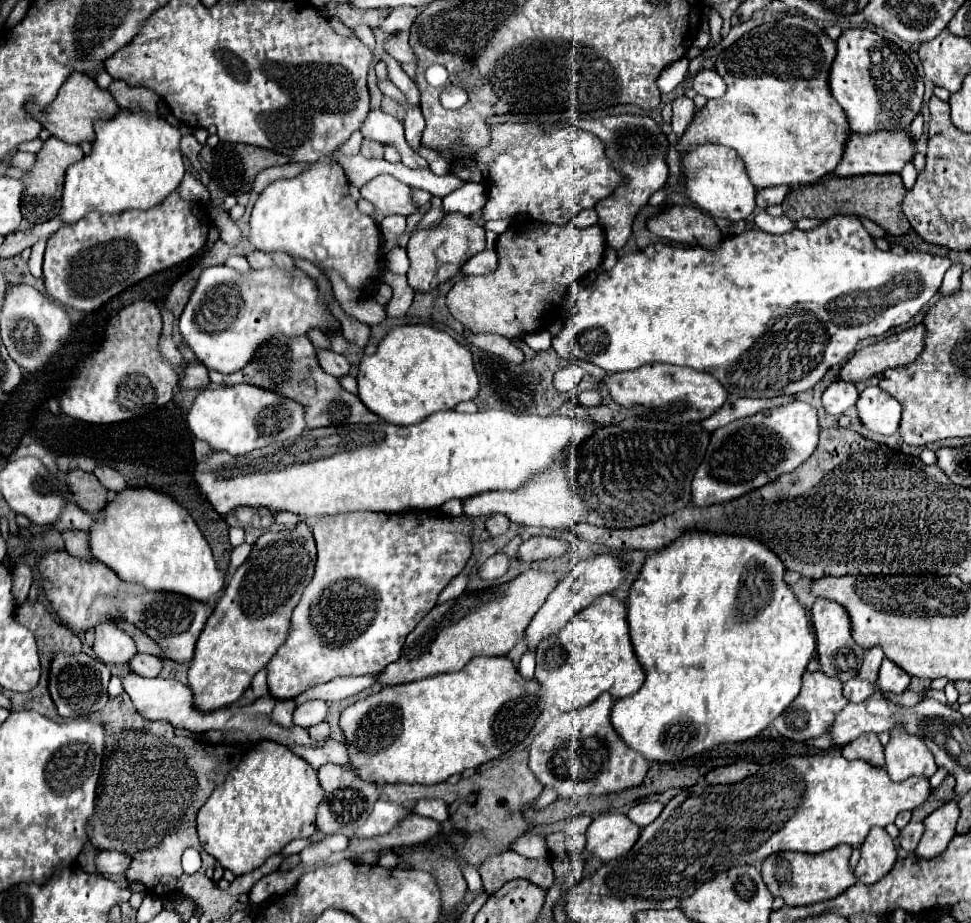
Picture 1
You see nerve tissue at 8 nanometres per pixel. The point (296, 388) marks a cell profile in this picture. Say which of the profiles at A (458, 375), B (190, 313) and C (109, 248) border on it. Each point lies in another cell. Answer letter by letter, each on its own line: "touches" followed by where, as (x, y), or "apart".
A: touches (368, 408)
B: touches (255, 351)
C: apart

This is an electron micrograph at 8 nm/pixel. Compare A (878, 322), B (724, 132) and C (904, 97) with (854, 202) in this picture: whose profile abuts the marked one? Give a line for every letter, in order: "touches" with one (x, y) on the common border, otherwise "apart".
A: touches (842, 215)
B: touches (811, 183)
C: apart

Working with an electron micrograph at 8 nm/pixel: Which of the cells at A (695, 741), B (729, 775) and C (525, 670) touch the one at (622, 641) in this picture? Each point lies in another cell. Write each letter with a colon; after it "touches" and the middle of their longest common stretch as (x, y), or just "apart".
A: touches (635, 656)
B: apart
C: touches (535, 664)

